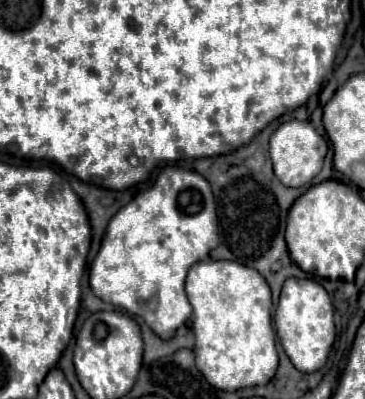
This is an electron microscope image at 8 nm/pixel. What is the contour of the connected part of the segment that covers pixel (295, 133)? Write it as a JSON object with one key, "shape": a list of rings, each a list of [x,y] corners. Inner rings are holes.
{"shape":[[[298,120],[284,122],[270,136],[270,158],[274,174],[288,188],[298,188],[308,184],[322,170],[322,160],[326,152],[328,152],[326,140],[314,130],[310,122],[298,122]]]}

